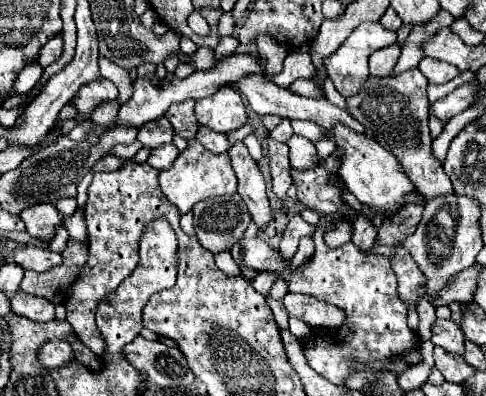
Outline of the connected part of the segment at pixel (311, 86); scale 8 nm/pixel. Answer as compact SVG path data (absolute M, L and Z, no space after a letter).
M298 79L288 89L292 89L298 95L304 95L304 97L314 97L314 99L316 97L326 97L324 91L322 91L322 87L316 87L316 83L314 81L308 81L308 79Z

